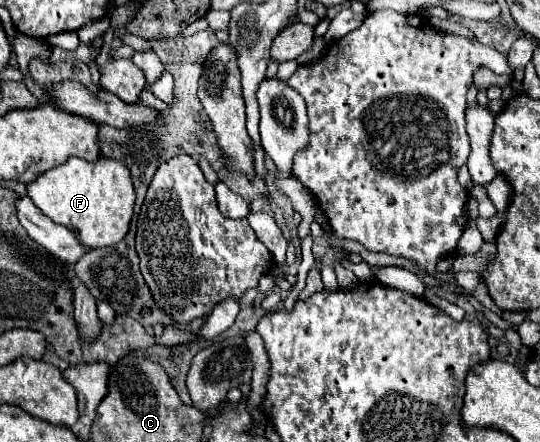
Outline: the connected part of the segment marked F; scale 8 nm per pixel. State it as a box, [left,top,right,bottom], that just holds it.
[28,156,136,248]

